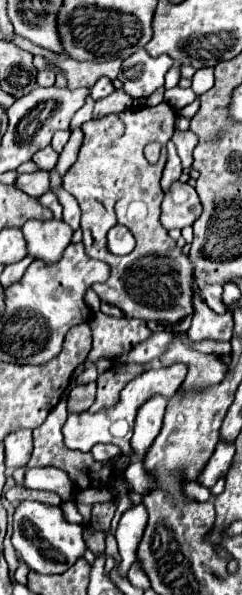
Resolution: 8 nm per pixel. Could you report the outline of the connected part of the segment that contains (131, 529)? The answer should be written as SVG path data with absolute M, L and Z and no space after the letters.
M132 505L120 517L120 523L116 529L116 541L118 541L118 553L120 553L118 573L124 579L128 577L128 569L136 561L136 545L140 543L146 521L148 521L148 513L144 505Z

